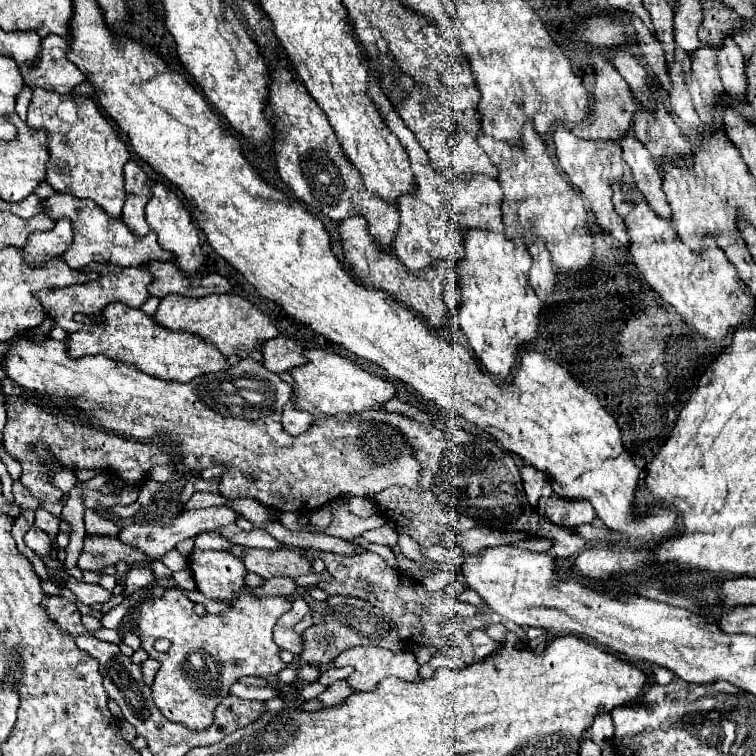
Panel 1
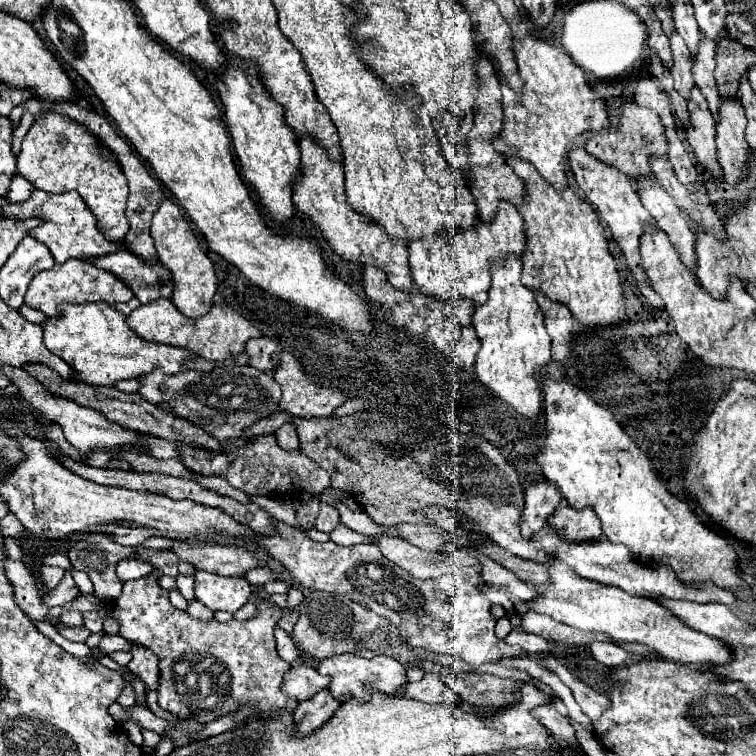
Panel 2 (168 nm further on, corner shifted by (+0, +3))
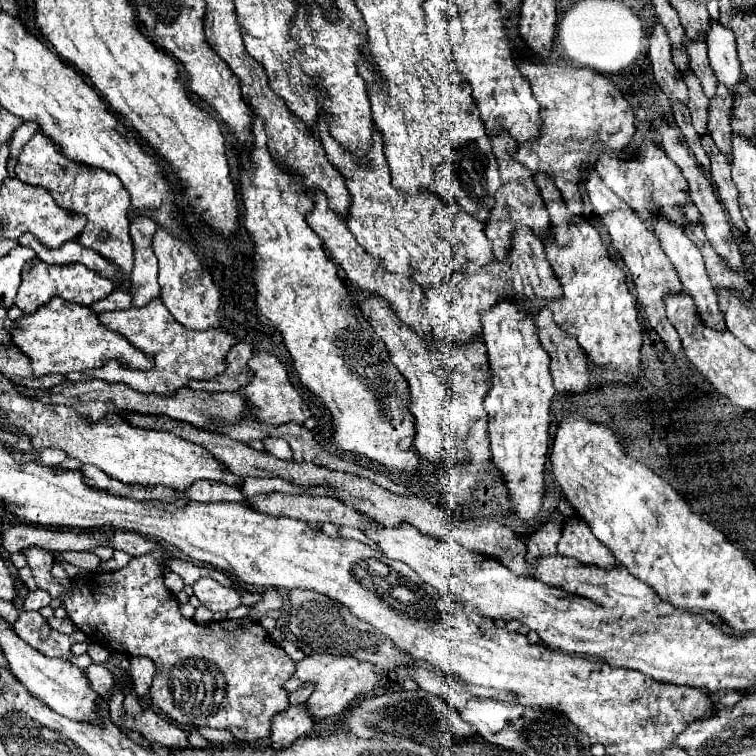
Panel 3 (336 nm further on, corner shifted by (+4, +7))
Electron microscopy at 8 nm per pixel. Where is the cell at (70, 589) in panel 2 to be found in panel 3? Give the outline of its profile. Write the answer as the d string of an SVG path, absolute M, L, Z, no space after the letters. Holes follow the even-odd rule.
M35 590L35 592L29 592L23 600L23 610L39 610L43 606L47 606L51 602L51 596L49 592L45 590Z

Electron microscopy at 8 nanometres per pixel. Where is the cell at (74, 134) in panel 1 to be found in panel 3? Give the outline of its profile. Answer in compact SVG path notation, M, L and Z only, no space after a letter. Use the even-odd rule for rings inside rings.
M35 132L35 136L25 144L17 160L15 172L21 182L31 186L41 186L47 192L51 192L57 206L61 206L63 210L71 214L77 212L87 218L87 224L79 234L77 242L85 248L99 252L109 262L113 262L123 272L119 286L129 288L131 270L133 270L133 244L129 236L129 218L127 218L129 192L123 188L121 180L97 168L83 168L79 164L73 164L71 160L65 160L65 156L57 152L57 146L47 136L41 136L41 132Z

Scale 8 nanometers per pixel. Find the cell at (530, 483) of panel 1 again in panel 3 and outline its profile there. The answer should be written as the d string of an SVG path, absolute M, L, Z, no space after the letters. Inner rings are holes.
M555 520L553 524L547 524L539 532L531 534L527 540L527 562L557 554L559 538L561 538L561 520Z

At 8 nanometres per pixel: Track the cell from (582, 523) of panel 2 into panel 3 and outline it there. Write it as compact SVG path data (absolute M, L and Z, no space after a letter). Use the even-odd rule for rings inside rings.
M569 520L565 524L557 550L561 556L575 558L583 566L597 566L601 570L611 570L617 566L609 548L605 548L581 520Z

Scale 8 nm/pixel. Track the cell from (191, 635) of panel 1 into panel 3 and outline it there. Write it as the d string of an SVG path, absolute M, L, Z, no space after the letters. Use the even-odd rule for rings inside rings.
M25 548L21 554L25 554L27 566L33 570L37 588L49 592L51 598L61 598L61 606L67 610L69 618L93 644L103 644L107 650L115 650L125 656L147 656L155 662L157 670L149 694L153 706L169 720L183 726L189 724L197 728L229 730L235 738L253 744L269 738L271 718L289 708L283 682L295 672L291 658L275 642L271 642L261 624L249 618L211 624L195 624L193 620L183 618L177 610L177 598L163 584L167 556L161 550L131 558L125 568L115 572L93 572L75 578L71 580L71 588L63 588L51 576L51 552L43 548Z

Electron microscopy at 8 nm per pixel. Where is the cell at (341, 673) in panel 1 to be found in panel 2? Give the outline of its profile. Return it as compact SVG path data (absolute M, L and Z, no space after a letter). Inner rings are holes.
M293 666L283 678L283 692L295 700L307 700L329 684L329 676L309 666Z

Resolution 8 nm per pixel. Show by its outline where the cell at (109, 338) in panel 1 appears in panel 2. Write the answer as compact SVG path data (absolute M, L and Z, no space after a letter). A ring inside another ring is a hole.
M91 302L91 304L65 304L61 308L61 318L47 318L43 324L45 344L51 352L61 356L75 372L81 372L81 380L89 384L113 386L125 376L135 378L141 372L151 372L159 368L165 374L179 374L187 360L197 360L199 356L191 350L179 346L165 346L159 342L143 340L129 324L127 316L119 312L113 304Z

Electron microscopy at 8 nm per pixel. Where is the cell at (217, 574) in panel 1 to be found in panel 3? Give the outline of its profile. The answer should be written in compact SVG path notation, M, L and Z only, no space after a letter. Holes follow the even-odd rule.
M201 578L193 584L195 596L199 602L211 612L229 612L241 604L239 592L233 588L225 588L211 578Z

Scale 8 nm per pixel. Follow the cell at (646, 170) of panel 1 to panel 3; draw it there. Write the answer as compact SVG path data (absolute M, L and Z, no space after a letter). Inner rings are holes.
M653 224L653 232L657 234L659 242L661 242L661 248L663 252L669 256L673 268L677 270L679 274L679 282L683 284L683 290L695 300L695 306L697 306L697 316L701 318L701 322L709 328L715 328L715 330L725 330L725 320L723 320L723 314L719 310L719 302L717 302L717 294L711 286L711 280L707 276L707 270L705 270L705 264L703 264L703 258L701 258L701 252L695 248L695 244L687 238L685 230L683 228L673 228L673 224Z

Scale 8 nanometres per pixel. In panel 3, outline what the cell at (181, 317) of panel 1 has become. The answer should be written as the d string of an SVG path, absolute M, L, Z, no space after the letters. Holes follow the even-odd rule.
M153 300L143 308L129 308L129 310L117 310L117 312L103 312L99 314L99 322L105 324L105 328L119 332L125 336L135 348L139 348L143 354L151 356L155 366L151 370L133 370L121 364L121 360L109 360L99 370L89 370L87 374L97 380L105 382L123 382L131 388L137 388L139 392L177 392L185 386L185 380L209 380L225 370L225 356L229 348L237 342L233 334L225 330L205 330L195 332L183 328L171 312L165 308L161 300Z

